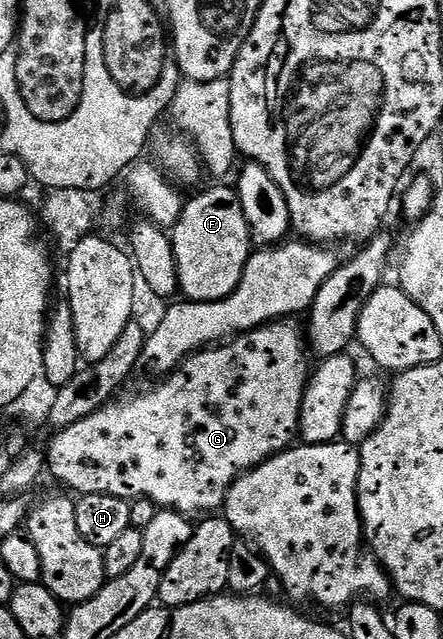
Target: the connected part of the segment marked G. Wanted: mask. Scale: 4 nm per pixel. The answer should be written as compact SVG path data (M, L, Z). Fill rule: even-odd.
M280 319L271 322L270 325L259 325L256 329L250 329L226 343L220 343L214 347L200 349L198 353L187 358L181 368L166 377L156 380L152 389L144 393L135 393L132 397L120 396L113 399L108 405L102 405L97 412L73 423L69 427L52 432L51 442L45 448L45 465L57 480L63 485L68 485L76 494L104 493L105 495L117 495L128 499L144 497L165 509L173 509L176 513L192 515L191 513L203 513L199 515L211 515L222 510L229 487L237 478L246 473L248 469L255 469L262 461L277 456L283 450L292 448L299 437L299 416L301 415L301 403L307 390L309 380L309 365L307 369L307 357L309 358L309 345L305 340L302 328L294 325L294 320Z

